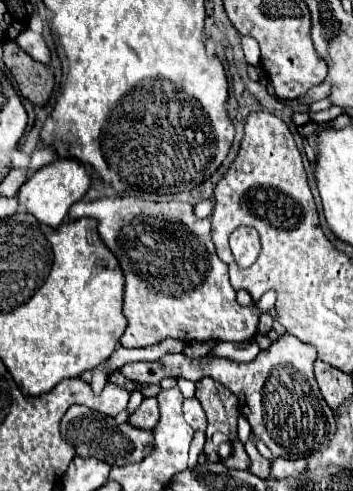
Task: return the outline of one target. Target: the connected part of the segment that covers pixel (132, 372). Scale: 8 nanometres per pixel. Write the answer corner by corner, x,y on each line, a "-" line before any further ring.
284,334
270,348
260,352
256,356
256,360
252,360
248,364
238,364
238,362
224,360
224,358
188,358
180,352
180,354
166,354
164,358
154,360
154,362
130,362
130,364
122,366
120,372
136,384
160,384
164,378
186,378
186,380
198,382
200,378
210,376
212,380
216,380
222,386
226,386
228,390
232,390
232,394
236,394
238,404
240,404
240,414
248,418
252,432
260,440
266,442
266,446
272,450
274,456
296,460
302,456
312,456
314,452
324,452
328,448
328,442
336,434
334,412
322,398
316,378
314,378
314,362
316,362
314,346
300,342
296,336

